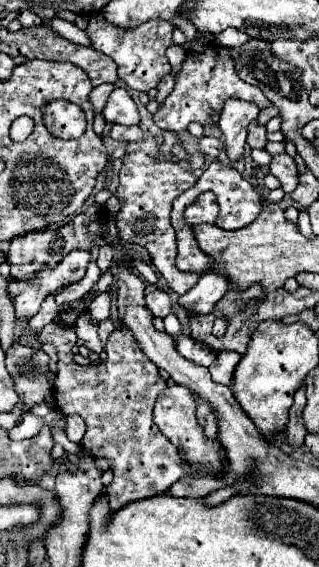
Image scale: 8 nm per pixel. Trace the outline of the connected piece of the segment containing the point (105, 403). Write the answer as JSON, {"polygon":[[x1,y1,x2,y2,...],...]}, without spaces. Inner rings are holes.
{"polygon":[[50,323,44,327,44,333,40,333,40,339,44,343,52,343,60,357,60,369,54,381,56,409,60,409,64,415,78,413,86,421,86,435,82,445,96,453,96,457,104,457,112,463,114,481,102,493,108,497,112,513,120,511,122,505,126,507,128,503,166,493,172,483,190,473,188,465,180,461,176,447,152,421,156,397,166,387,166,381,158,375,158,367,140,351,132,331,123,327,110,334,106,343,106,369,80,367,74,363,74,327,60,327,58,323]]}

